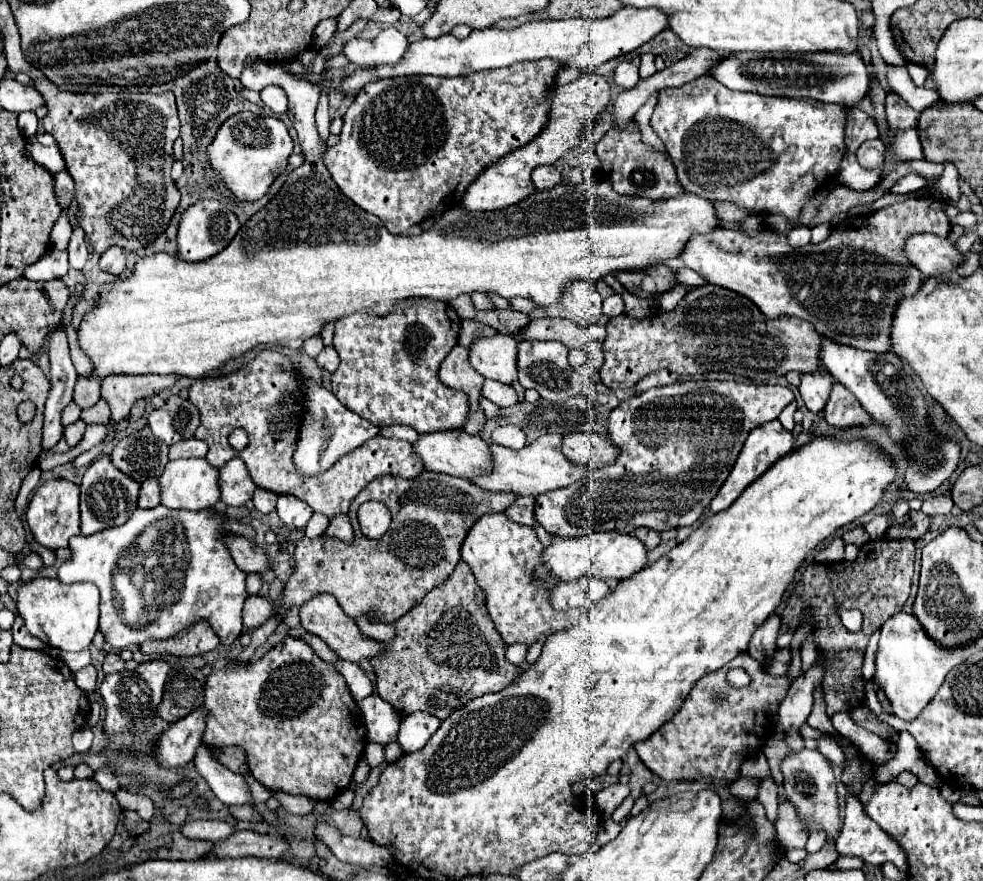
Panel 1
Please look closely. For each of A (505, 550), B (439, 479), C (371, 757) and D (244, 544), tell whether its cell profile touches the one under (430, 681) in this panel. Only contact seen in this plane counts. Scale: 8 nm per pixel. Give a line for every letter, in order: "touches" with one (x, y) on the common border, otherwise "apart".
A: touches (485, 601)
B: touches (427, 592)
C: apart
D: apart

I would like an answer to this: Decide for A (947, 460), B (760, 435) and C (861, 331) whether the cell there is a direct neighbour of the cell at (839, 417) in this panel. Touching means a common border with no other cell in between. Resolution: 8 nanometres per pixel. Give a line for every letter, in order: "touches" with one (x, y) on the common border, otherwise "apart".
A: touches (856, 398)
B: apart
C: apart

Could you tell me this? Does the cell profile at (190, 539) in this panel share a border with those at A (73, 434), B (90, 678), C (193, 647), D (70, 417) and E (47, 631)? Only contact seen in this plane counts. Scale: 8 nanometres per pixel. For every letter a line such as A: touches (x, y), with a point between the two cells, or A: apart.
A: apart
B: apart
C: touches (184, 629)
D: apart
E: touches (93, 585)

